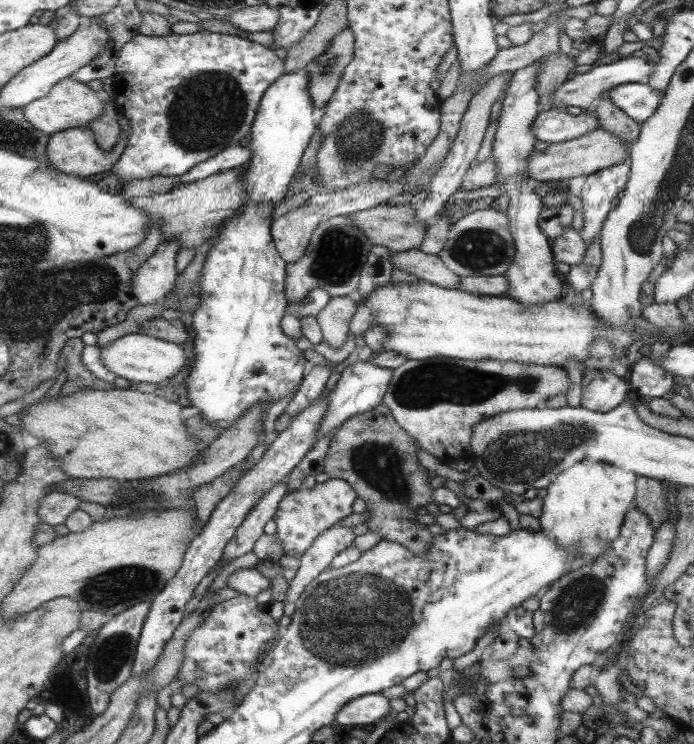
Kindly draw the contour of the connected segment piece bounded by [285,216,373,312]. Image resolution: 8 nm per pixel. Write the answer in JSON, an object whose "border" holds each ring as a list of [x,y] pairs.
{"border":[[[336,216],[320,223],[314,230],[310,245],[306,247],[302,258],[286,266],[288,279],[285,283],[285,295],[289,299],[291,310],[295,312],[295,307],[314,289],[322,288],[329,292],[332,298],[356,294],[360,273],[372,246],[347,216]]]}

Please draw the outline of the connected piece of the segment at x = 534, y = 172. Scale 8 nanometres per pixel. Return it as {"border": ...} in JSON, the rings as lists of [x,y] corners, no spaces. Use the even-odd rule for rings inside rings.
{"border":[[[596,128],[586,134],[566,142],[550,143],[544,151],[534,150],[528,155],[528,178],[536,182],[566,182],[576,176],[588,176],[626,161],[630,156],[631,144],[622,142],[616,134]]]}

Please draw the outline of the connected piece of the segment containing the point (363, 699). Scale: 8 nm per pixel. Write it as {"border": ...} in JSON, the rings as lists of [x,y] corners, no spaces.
{"border":[[[379,693],[360,696],[358,699],[350,700],[350,703],[337,713],[335,726],[380,723],[388,717],[390,708],[389,700]]]}

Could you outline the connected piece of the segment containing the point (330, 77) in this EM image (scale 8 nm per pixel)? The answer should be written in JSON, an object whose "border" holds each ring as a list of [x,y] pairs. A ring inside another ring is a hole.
{"border":[[[350,26],[338,33],[324,54],[317,56],[307,64],[308,92],[312,96],[315,108],[322,108],[332,98],[342,70],[354,58],[354,33]]]}

